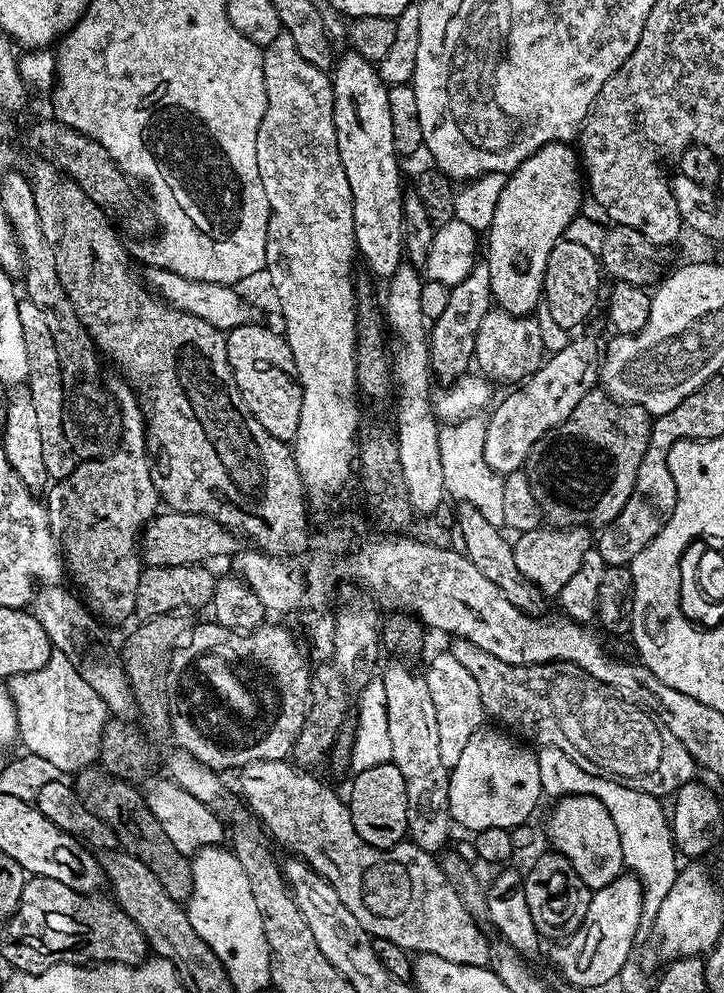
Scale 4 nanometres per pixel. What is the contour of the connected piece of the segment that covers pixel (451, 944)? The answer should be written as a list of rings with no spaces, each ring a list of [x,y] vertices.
[[[263,760],[262,762],[250,762],[245,768],[239,769],[240,776],[240,792],[239,795],[248,802],[249,806],[256,811],[257,816],[268,827],[268,832],[280,844],[285,844],[289,848],[289,853],[295,854],[299,859],[305,860],[309,866],[315,870],[320,877],[326,882],[330,882],[330,886],[334,886],[334,890],[338,890],[338,898],[342,898],[342,902],[346,902],[346,910],[350,910],[350,914],[354,914],[354,918],[358,918],[358,922],[362,922],[362,926],[368,932],[369,936],[377,940],[389,940],[398,946],[402,946],[409,953],[434,954],[438,958],[442,958],[446,962],[458,962],[459,964],[479,964],[487,965],[490,960],[490,944],[488,948],[488,940],[484,937],[482,929],[476,925],[476,920],[471,916],[469,905],[464,903],[463,895],[455,883],[444,873],[443,867],[438,863],[437,857],[433,853],[422,850],[417,844],[411,842],[401,842],[395,844],[393,848],[375,848],[370,846],[360,837],[358,830],[354,830],[352,825],[352,815],[348,809],[347,803],[331,788],[328,784],[323,784],[311,771],[296,767],[295,764],[288,760]]]

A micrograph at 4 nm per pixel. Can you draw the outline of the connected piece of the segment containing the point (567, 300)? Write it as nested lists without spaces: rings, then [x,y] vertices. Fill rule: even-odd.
[[[562,238],[554,246],[554,250],[550,250],[550,258],[546,258],[546,274],[544,275],[544,295],[542,297],[543,303],[550,306],[550,314],[558,321],[558,326],[567,328],[569,330],[575,330],[579,324],[584,324],[588,320],[588,315],[596,308],[596,303],[601,303],[602,292],[600,296],[600,276],[602,277],[602,265],[598,259],[597,253],[586,250],[586,246],[578,246],[578,242],[570,242],[567,238]]]

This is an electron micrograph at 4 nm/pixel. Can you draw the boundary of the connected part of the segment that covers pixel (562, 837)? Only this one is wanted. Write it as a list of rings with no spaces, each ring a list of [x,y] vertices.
[[[566,796],[557,799],[555,804],[551,847],[568,859],[578,878],[582,878],[588,888],[605,888],[614,882],[625,867],[622,842],[618,842],[618,826],[614,826],[614,818],[610,818],[606,806],[593,796]]]

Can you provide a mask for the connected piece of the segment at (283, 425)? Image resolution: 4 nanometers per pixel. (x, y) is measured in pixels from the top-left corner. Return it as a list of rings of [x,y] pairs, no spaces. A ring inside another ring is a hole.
[[[259,322],[243,324],[227,333],[226,350],[234,370],[234,382],[238,382],[238,390],[242,390],[242,398],[254,418],[258,418],[274,438],[292,442],[298,430],[304,391],[295,377],[296,363],[288,341],[279,331],[276,332],[263,328]]]

